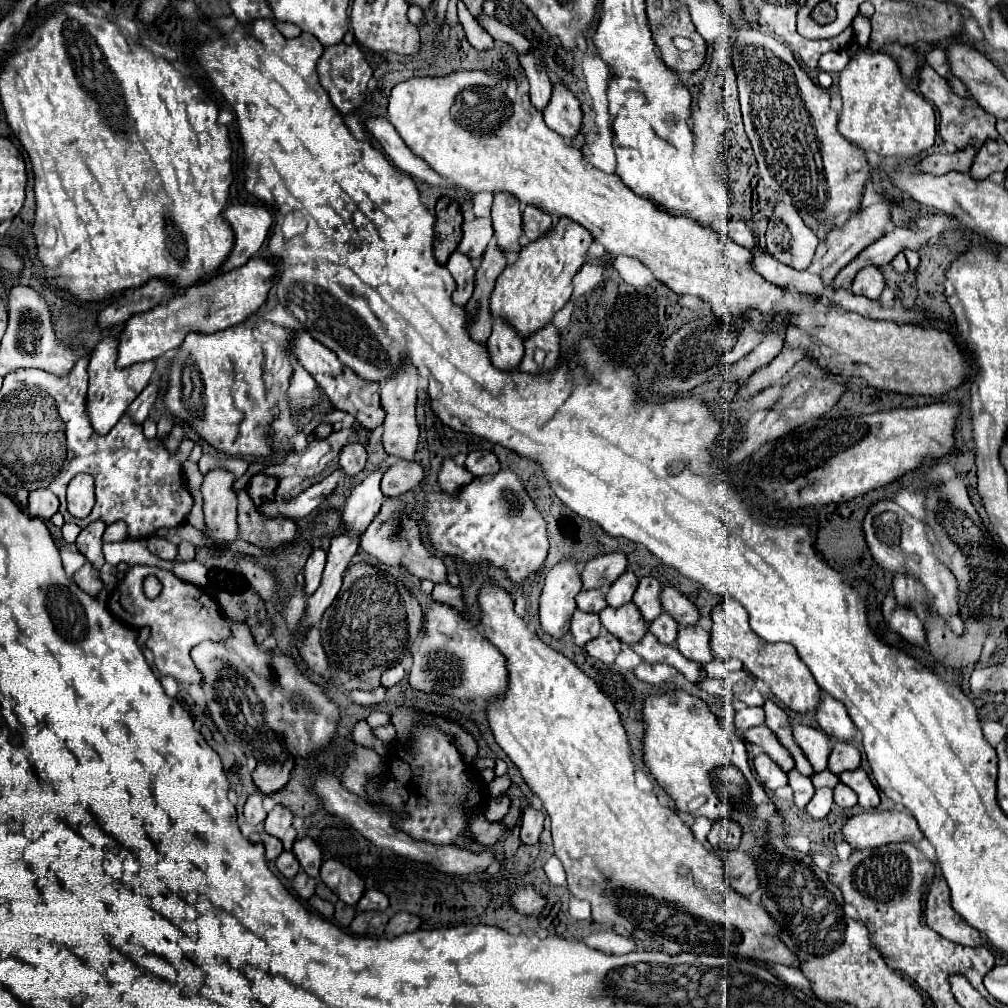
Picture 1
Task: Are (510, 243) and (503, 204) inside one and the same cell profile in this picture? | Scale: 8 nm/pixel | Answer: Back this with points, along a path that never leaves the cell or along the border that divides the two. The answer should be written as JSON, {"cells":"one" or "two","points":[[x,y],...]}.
{"cells":"one","points":[[499,224]]}

